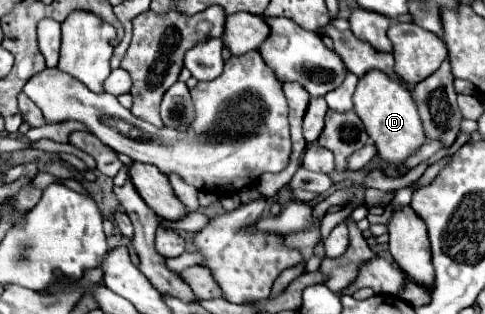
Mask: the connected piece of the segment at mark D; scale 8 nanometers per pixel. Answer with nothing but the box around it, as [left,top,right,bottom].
[354,71,426,173]

